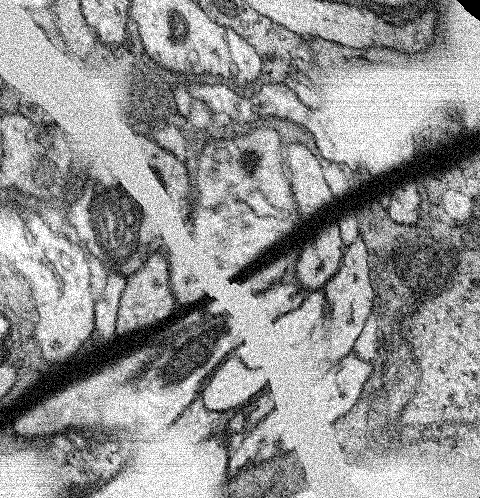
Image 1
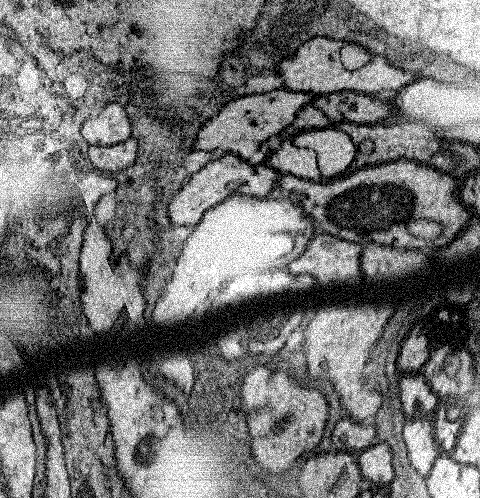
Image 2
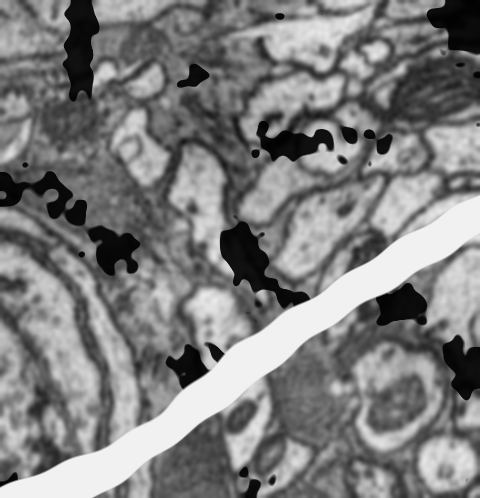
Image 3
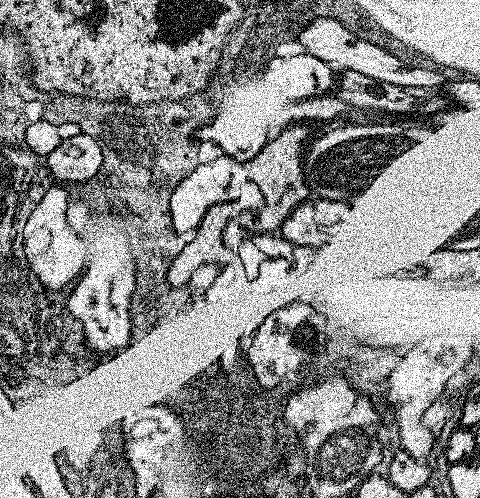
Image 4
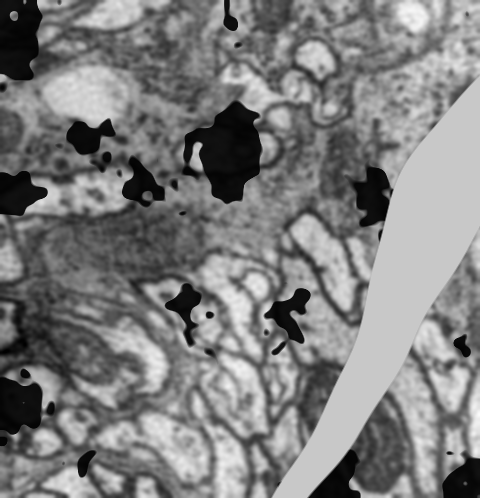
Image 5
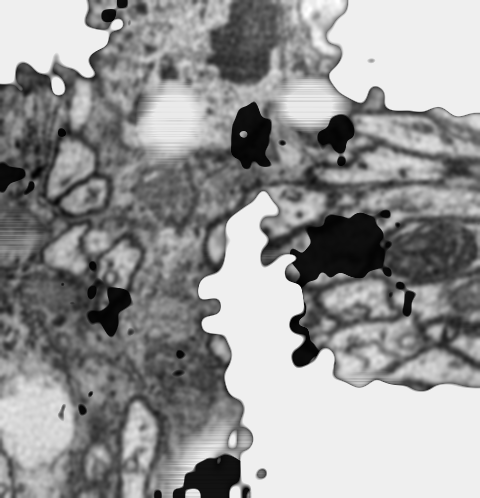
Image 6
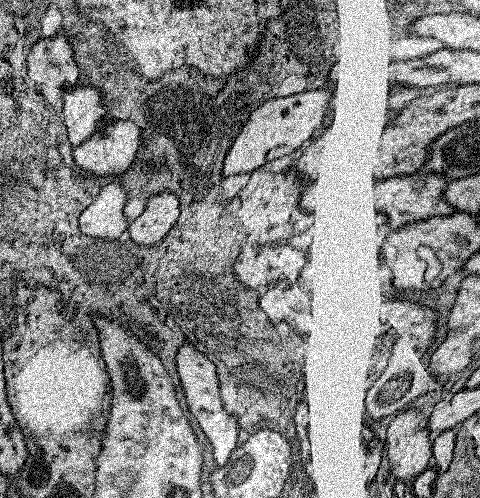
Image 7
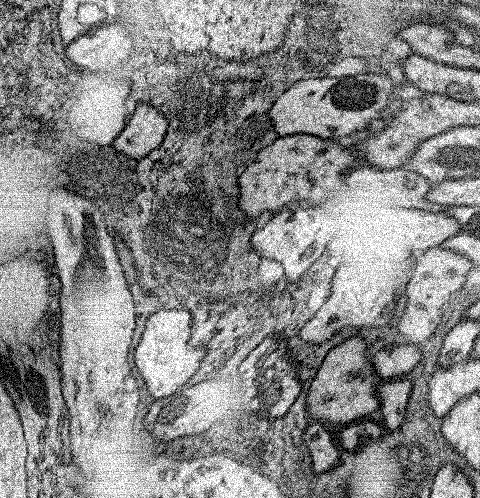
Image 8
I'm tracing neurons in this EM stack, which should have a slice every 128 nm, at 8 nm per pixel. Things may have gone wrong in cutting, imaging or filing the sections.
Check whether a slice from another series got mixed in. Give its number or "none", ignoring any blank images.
none

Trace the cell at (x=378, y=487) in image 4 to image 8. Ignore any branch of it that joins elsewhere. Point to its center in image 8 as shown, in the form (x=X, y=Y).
(x=342, y=393)

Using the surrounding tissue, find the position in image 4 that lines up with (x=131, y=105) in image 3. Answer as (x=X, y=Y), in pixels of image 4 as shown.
(x=57, y=186)

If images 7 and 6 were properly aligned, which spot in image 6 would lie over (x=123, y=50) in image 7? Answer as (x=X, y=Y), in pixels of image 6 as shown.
(x=139, y=129)

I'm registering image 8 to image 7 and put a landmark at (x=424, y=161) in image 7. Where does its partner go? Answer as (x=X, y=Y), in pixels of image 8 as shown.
(x=383, y=160)

